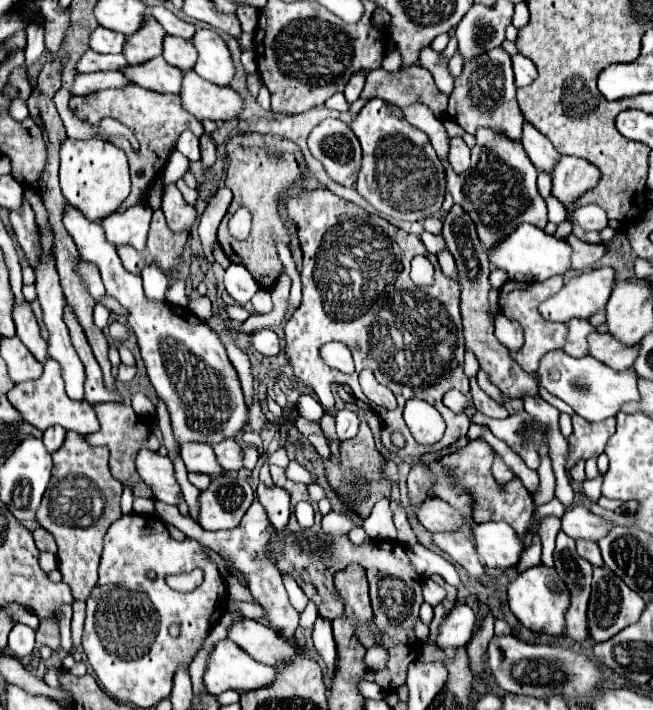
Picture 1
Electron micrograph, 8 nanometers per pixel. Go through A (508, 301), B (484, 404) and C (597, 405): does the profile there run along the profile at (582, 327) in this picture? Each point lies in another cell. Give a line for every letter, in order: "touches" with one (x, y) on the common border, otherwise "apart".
A: touches (565, 335)
B: apart
C: touches (571, 355)

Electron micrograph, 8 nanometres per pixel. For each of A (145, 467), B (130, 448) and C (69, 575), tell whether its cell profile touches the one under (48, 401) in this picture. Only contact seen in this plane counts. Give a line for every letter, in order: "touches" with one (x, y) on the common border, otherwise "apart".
A: apart
B: touches (97, 420)
C: touches (76, 432)

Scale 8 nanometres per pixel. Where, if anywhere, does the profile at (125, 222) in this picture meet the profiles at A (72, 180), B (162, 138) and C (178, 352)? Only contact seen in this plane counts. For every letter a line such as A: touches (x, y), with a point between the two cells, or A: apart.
A: touches (107, 215)
B: touches (130, 207)
C: touches (105, 235)

